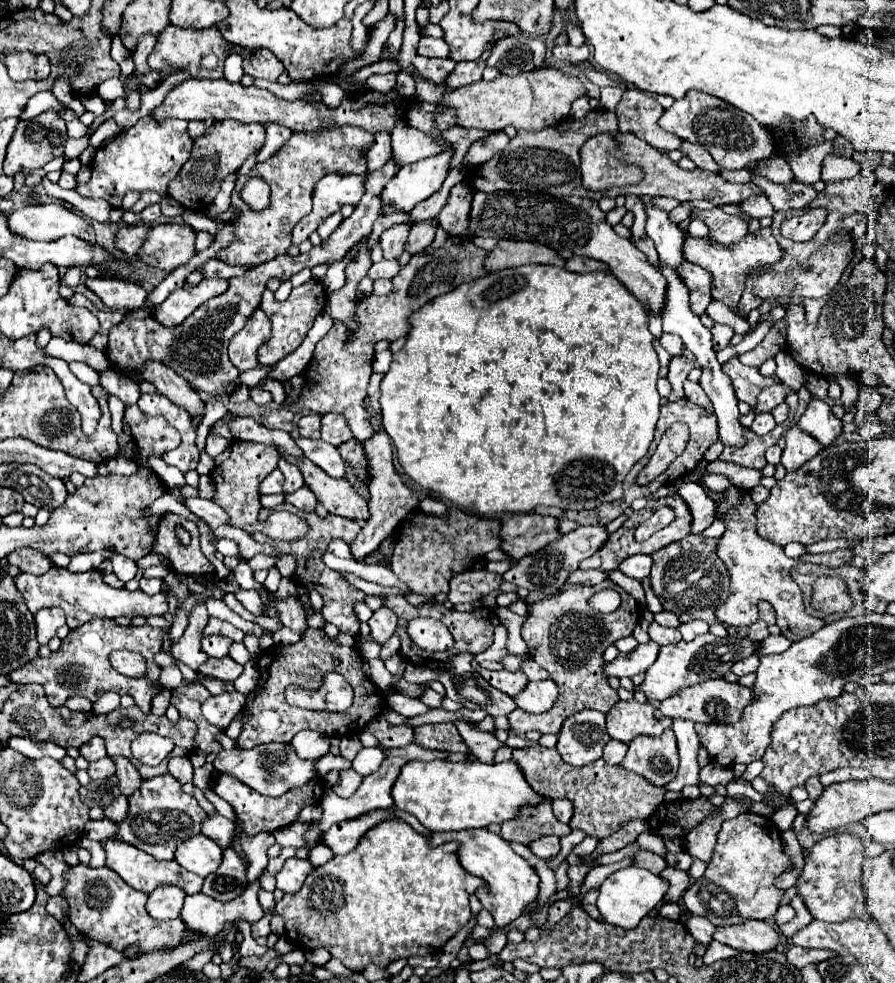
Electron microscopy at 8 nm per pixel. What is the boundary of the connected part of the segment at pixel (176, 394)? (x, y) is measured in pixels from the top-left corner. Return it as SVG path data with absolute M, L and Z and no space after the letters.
M151 361L139 371L139 375L141 375L141 379L151 381L159 393L163 393L169 401L173 401L173 405L181 405L183 409L187 409L191 419L205 415L205 403L197 395L197 391L193 391L187 385L187 381L181 379L167 365L163 365L159 361Z

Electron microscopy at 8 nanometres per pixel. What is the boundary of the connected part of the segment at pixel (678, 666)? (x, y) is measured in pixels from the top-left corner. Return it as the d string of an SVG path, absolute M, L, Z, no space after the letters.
M711 633L695 637L691 643L679 641L673 645L665 645L665 647L661 647L657 661L647 669L645 681L637 689L645 693L647 701L663 701L667 697L673 697L673 693L685 689L687 685L723 677L727 671L731 671L731 667L737 659L745 659L745 657L753 655L755 649L757 649L755 643L751 643L749 639L741 639L737 635L719 639Z

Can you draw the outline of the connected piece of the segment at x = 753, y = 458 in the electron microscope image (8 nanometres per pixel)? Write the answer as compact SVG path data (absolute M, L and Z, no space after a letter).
M790 393L785 402L790 408L789 419L785 423L777 425L767 435L755 435L753 431L743 431L745 433L745 445L741 445L737 449L725 447L723 453L719 455L719 461L729 461L729 463L737 463L737 465L751 467L751 469L763 469L767 465L767 459L765 459L767 447L775 445L785 435L785 431L795 423L793 421L794 414L799 404L797 393Z

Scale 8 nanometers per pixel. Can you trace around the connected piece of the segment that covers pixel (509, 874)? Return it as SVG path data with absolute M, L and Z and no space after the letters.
M469 829L469 831L449 831L449 833L435 833L431 837L431 845L441 845L447 841L459 841L459 861L461 865L475 877L483 879L487 883L487 891L479 889L477 897L483 903L483 907L493 915L497 927L505 927L511 921L515 921L523 911L537 899L539 895L539 877L535 869L519 857L509 843L487 829Z

